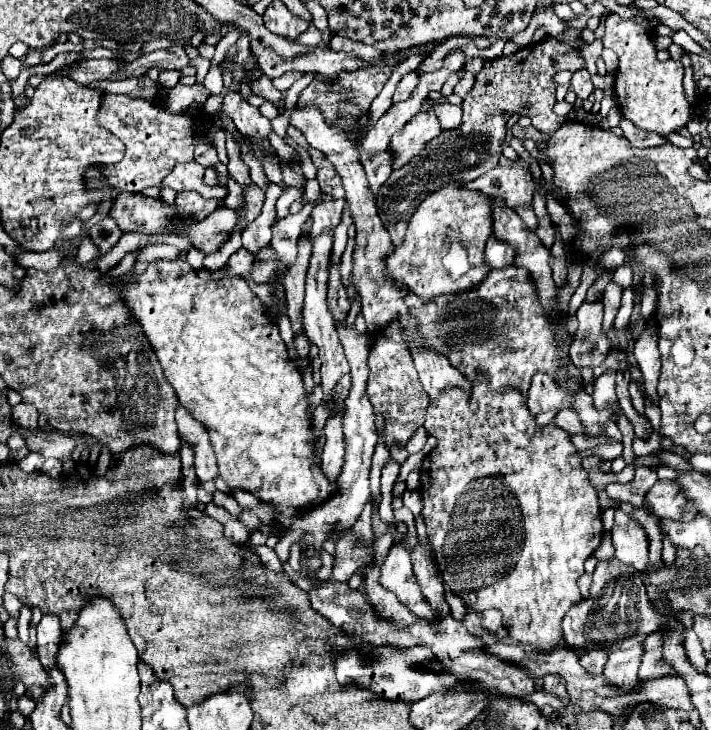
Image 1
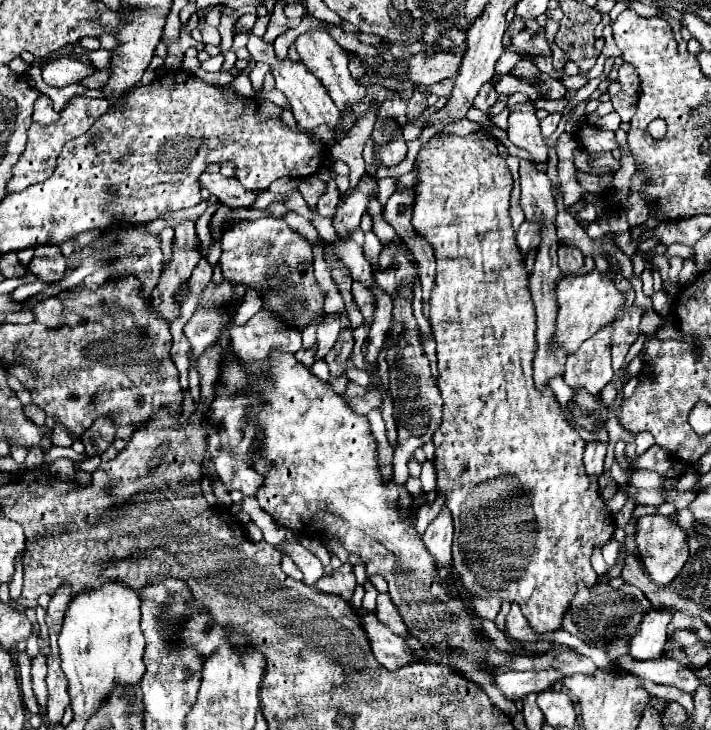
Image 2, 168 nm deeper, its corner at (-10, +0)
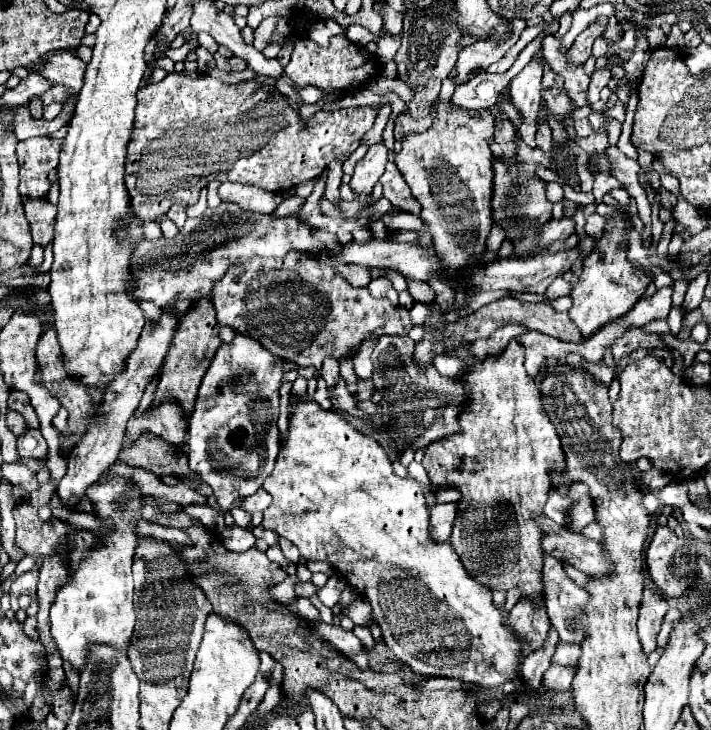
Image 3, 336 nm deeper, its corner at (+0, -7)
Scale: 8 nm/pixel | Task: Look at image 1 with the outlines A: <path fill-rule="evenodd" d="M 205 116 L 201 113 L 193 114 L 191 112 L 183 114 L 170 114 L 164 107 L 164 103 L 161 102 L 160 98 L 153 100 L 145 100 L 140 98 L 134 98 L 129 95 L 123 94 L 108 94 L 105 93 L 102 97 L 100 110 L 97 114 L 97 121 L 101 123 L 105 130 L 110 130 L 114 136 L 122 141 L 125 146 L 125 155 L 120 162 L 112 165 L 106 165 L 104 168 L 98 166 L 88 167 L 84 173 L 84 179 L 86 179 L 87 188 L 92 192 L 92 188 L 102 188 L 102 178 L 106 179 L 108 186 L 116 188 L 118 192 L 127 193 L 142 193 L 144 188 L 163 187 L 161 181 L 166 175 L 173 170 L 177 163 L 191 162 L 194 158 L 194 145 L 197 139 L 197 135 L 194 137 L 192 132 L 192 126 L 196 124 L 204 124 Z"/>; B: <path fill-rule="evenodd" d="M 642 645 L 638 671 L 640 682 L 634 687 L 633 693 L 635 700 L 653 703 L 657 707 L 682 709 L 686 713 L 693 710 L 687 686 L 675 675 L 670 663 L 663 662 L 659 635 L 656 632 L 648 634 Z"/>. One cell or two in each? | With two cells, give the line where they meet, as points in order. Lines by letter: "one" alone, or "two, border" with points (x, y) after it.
A: one
B: two, border (674, 675), (668, 674), (640, 680)

